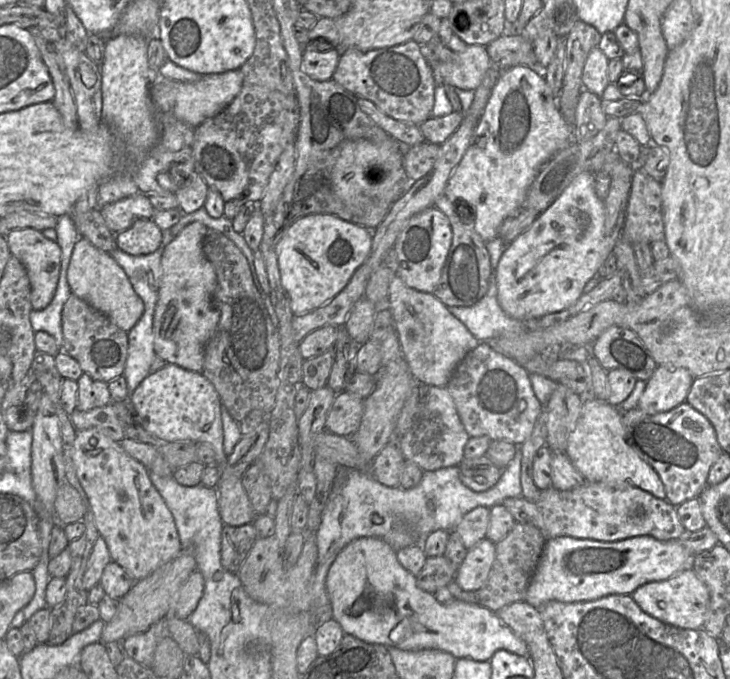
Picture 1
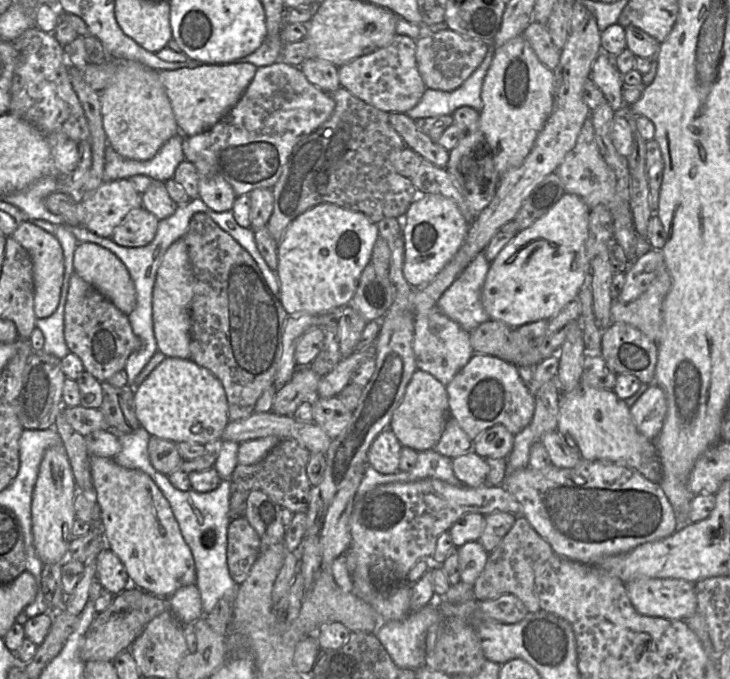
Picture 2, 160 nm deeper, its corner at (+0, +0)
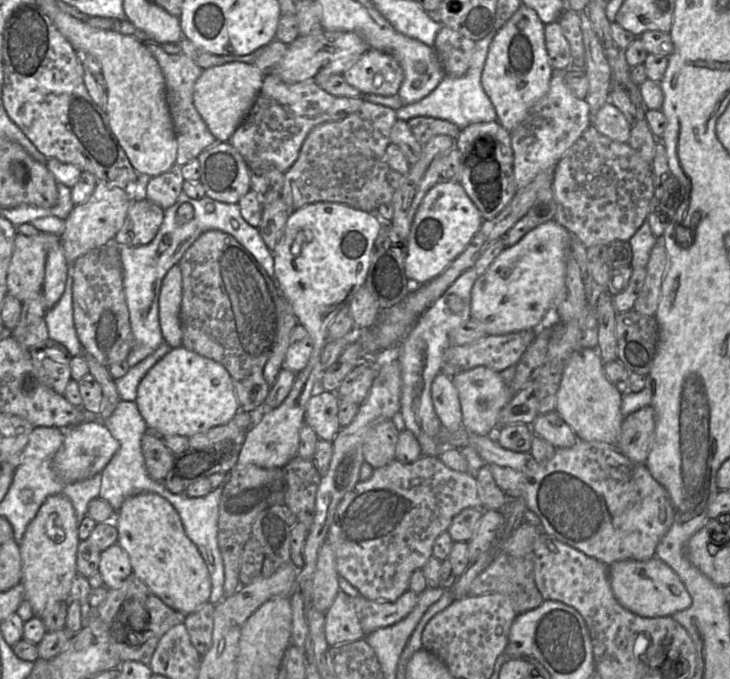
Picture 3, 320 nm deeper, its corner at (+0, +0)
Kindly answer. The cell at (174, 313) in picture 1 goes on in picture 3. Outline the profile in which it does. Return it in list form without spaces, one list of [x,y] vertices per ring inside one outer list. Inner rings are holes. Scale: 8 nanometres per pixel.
[[[179,264],[172,266],[164,276],[158,299],[158,318],[163,341],[171,348],[182,346],[180,307],[182,275]]]

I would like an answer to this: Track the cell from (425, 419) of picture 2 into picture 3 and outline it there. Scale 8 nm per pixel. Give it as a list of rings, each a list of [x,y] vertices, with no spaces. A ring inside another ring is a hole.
[[[440,372],[432,383],[431,396],[435,412],[444,429],[456,432],[463,427],[458,391],[451,377]]]

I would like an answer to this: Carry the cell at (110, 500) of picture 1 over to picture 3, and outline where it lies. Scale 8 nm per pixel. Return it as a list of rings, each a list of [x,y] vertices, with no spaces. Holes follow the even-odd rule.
[[[152,492],[128,497],[116,512],[113,522],[118,531],[117,544],[128,554],[133,575],[164,604],[186,616],[209,601],[211,578],[207,565],[196,545],[186,535],[178,512],[167,499]]]

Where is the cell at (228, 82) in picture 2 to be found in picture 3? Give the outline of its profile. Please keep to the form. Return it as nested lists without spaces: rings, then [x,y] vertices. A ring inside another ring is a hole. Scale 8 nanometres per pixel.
[[[230,62],[204,69],[194,84],[193,103],[217,141],[228,142],[261,90],[264,76],[254,64]]]

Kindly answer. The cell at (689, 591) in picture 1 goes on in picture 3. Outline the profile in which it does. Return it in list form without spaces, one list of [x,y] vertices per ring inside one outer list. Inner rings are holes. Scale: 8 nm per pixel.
[[[656,556],[647,561],[619,561],[608,567],[615,598],[621,606],[636,615],[646,618],[671,616],[692,604],[692,598],[679,576]]]

